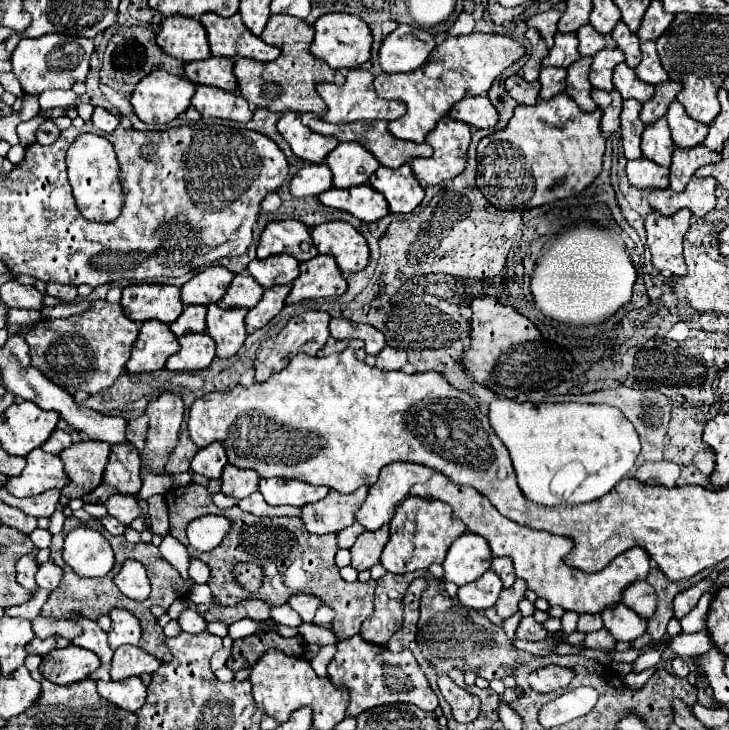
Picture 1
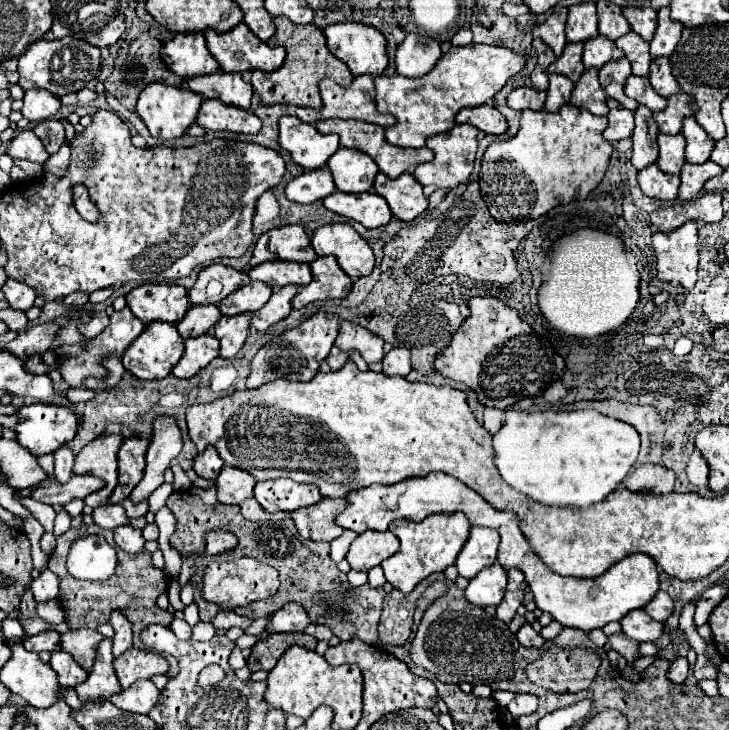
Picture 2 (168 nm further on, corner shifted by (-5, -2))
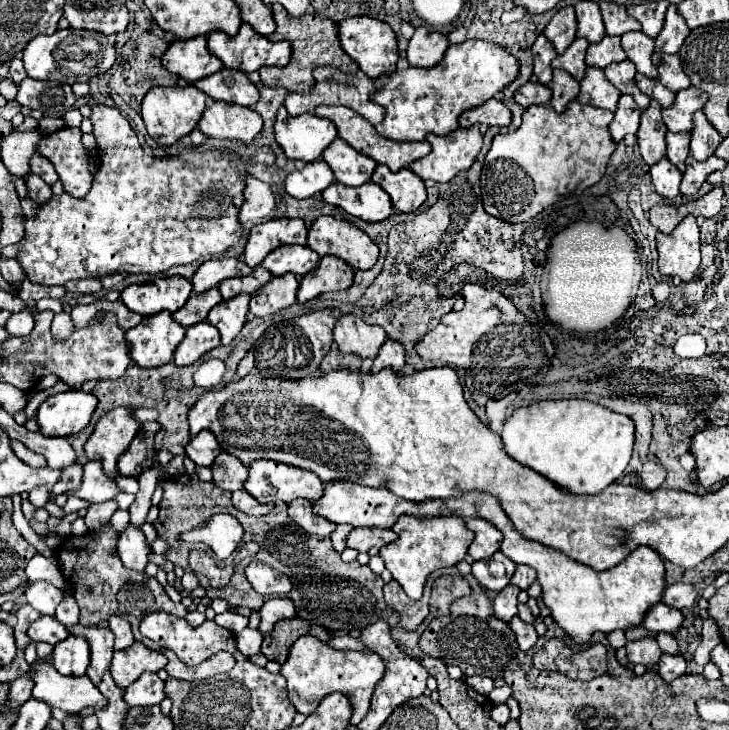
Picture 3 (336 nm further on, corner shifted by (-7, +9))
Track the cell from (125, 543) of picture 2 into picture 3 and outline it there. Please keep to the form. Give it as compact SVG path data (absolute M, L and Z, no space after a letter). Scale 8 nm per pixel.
M127 526L119 538L117 554L125 568L143 572L147 566L147 556L149 556L149 544L147 544L143 532L135 526Z

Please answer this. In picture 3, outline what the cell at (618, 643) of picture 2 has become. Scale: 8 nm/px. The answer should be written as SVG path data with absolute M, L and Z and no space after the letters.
M643 638L637 642L627 642L627 656L631 664L645 664L645 666L653 666L659 662L661 658L661 648L657 646L655 638Z

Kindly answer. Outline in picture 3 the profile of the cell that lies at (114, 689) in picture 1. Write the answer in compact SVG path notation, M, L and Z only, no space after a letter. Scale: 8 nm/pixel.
M145 672L143 678L135 680L127 690L125 690L125 702L129 706L155 706L165 698L165 682L153 674Z

